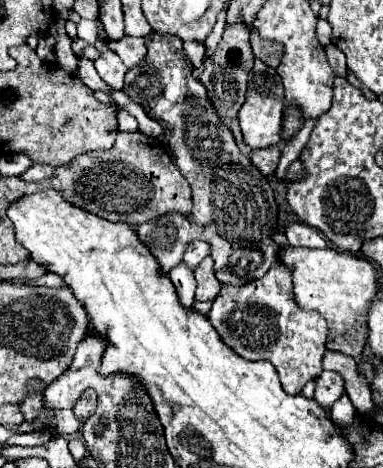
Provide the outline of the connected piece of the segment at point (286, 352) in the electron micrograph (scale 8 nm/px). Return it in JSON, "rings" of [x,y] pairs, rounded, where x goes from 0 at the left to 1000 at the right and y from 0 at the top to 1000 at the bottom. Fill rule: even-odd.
{"rings":[[[715,564],[684,594],[637,611],[585,607],[543,671],[590,739],[642,769],[700,769],[715,778],[747,842],[783,842],[804,812],[841,795],[841,756],[851,739],[851,684],[836,667],[794,667],[768,637],[762,581],[742,564]]]}

